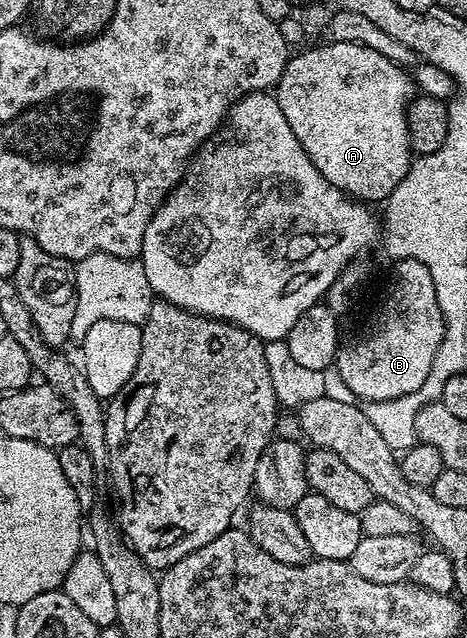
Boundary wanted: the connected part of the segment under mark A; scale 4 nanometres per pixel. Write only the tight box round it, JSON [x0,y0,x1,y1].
[273,39,413,203]

